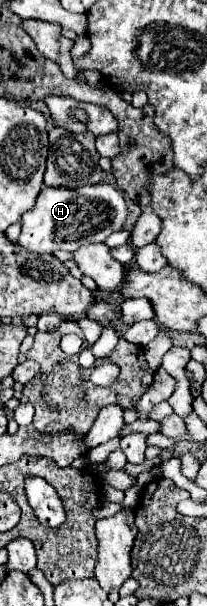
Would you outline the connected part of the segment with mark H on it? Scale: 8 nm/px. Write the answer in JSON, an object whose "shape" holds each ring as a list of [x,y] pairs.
{"shape":[[[109,183],[85,185],[81,189],[43,187],[37,195],[35,207],[21,217],[21,247],[37,253],[55,253],[59,249],[73,251],[89,243],[105,243],[115,231],[121,231],[127,221],[127,203],[123,193]]]}

